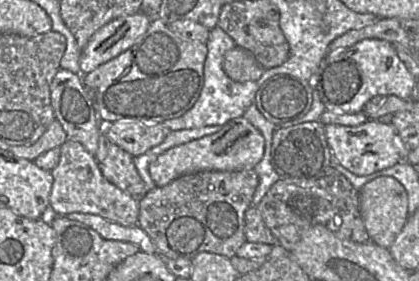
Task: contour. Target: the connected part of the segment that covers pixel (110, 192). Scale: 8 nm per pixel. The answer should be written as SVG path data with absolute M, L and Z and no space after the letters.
M68 139L60 148L60 160L51 171L54 182L50 207L59 216L89 213L122 226L135 226L139 219L139 200L110 183L102 174L95 157L79 142Z

